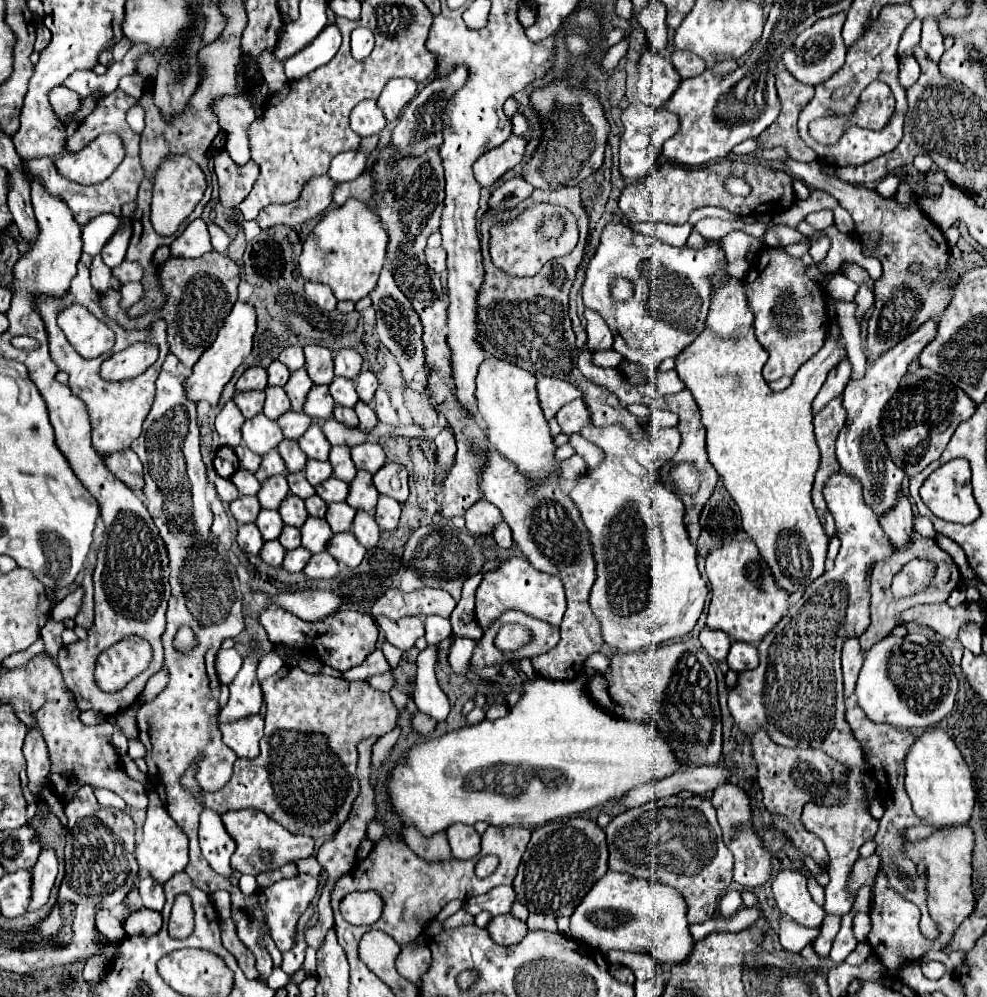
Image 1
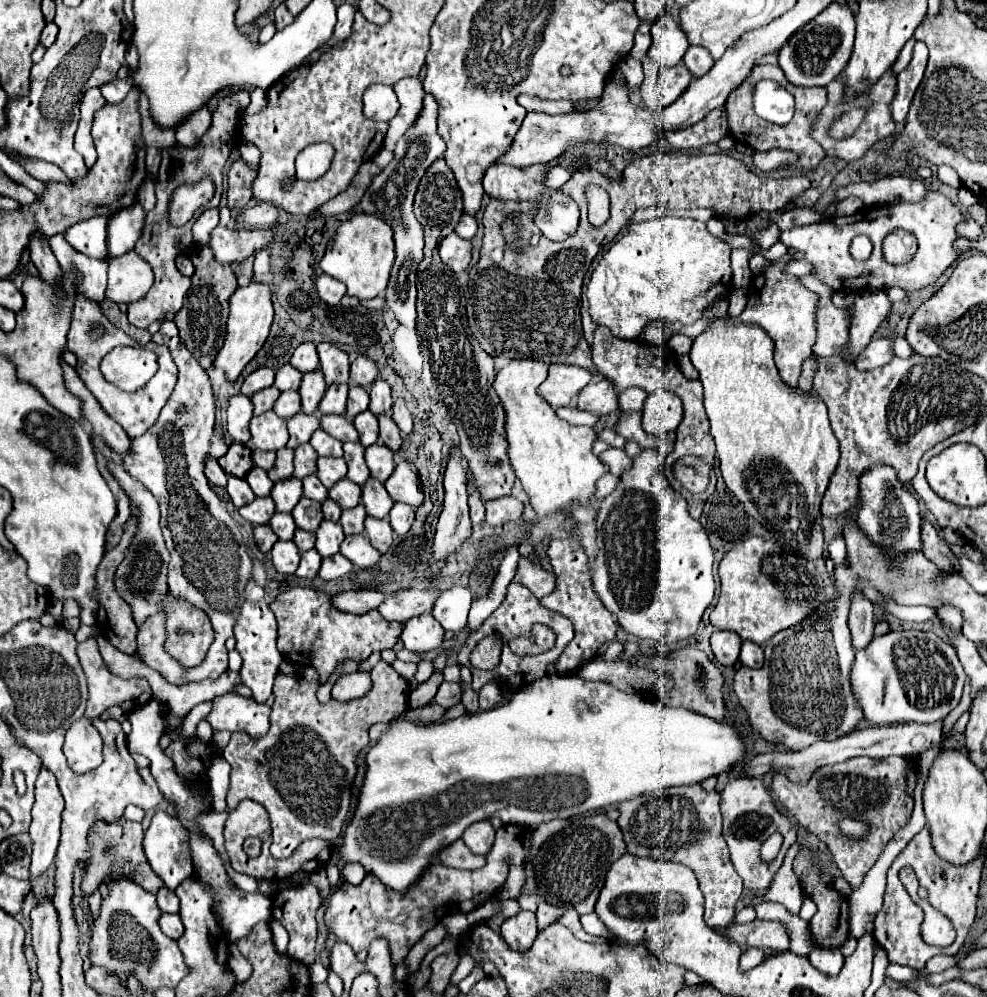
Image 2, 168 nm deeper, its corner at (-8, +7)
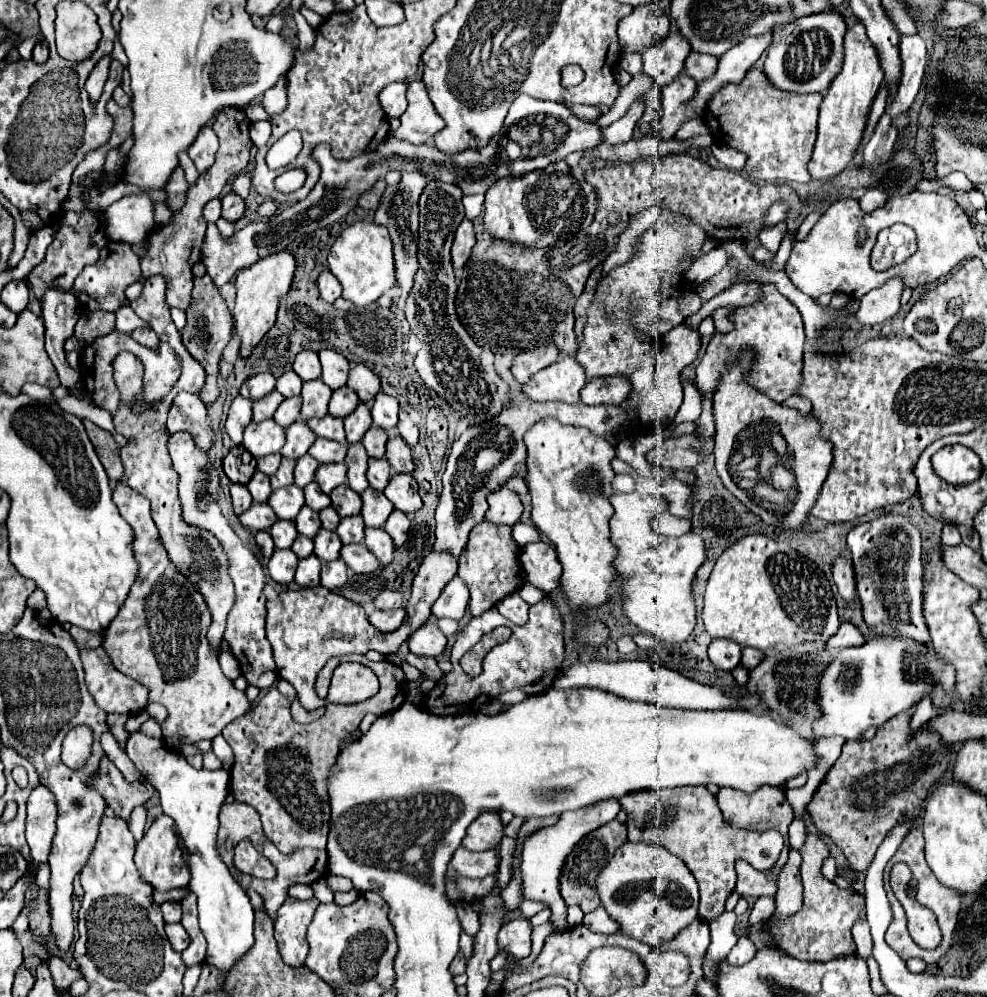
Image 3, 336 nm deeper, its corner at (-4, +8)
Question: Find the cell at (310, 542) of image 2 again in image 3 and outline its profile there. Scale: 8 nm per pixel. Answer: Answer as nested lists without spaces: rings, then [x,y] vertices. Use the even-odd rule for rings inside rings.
[[[299,535],[299,537],[295,539],[295,543],[291,545],[291,549],[295,551],[297,557],[303,559],[303,557],[307,557],[307,555],[313,553],[313,541],[307,539],[307,537],[303,537],[303,535]]]

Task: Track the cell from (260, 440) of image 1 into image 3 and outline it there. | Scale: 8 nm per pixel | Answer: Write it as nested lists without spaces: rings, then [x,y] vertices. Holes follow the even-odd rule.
[[[265,419],[263,423],[251,421],[243,435],[243,447],[253,457],[263,457],[269,453],[277,453],[285,443],[285,429],[279,427],[273,419]]]

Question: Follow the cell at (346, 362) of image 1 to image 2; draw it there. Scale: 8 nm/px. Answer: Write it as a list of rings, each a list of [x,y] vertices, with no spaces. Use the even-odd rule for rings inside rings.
[[[359,356],[353,364],[351,364],[351,382],[355,382],[357,386],[363,386],[365,390],[371,388],[371,384],[377,378],[377,366],[373,360],[369,360],[367,356]]]

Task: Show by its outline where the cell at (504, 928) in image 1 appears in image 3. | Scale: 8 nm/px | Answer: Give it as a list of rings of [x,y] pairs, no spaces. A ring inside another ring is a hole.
[[[525,917],[505,921],[499,929],[499,949],[523,959],[531,953],[531,923]]]

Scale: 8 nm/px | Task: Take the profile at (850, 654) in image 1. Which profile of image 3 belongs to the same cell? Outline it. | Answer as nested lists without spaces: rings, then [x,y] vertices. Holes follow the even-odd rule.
[[[839,557],[833,565],[833,579],[835,585],[839,587],[839,595],[847,601],[847,603],[857,603],[857,595],[855,595],[855,573],[853,573],[853,563],[849,557]]]

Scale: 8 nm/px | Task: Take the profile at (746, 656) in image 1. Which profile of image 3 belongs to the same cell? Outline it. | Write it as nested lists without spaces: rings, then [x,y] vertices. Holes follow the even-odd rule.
[[[745,647],[745,649],[743,649],[741,663],[743,663],[743,667],[747,667],[747,669],[751,671],[751,669],[755,669],[755,667],[761,663],[761,659],[763,659],[763,657],[765,657],[765,653],[763,653],[763,651],[753,649],[753,647]]]

